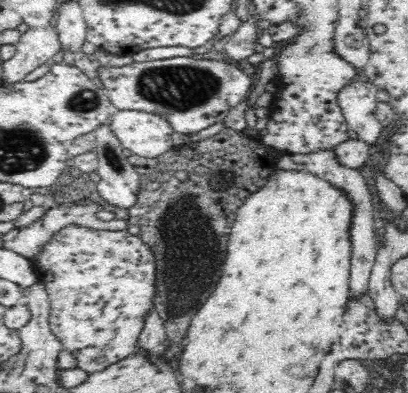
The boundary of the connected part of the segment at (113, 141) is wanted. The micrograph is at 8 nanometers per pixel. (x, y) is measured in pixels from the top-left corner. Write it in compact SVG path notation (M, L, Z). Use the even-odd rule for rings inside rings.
M102 124L94 130L95 135L95 153L98 156L98 169L100 181L97 182L97 191L99 197L106 207L117 209L125 213L126 210L136 205L138 201L138 188L140 188L140 174L136 174L134 166L130 167L130 162L123 154L124 148L121 142L114 135L113 130L108 124Z

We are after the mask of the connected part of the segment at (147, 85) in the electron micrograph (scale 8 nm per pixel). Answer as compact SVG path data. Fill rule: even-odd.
M216 55L132 61L119 67L94 65L92 73L99 76L116 108L159 114L167 118L174 131L184 135L194 135L211 124L223 123L228 110L247 99L253 88L251 75L232 63L220 61Z

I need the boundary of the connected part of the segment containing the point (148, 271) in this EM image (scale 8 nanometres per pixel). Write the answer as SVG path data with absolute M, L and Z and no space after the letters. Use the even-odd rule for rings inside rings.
M70 224L70 226L62 228L60 232L56 232L56 234L48 240L48 244L42 246L40 254L38 254L34 260L30 261L38 280L44 280L44 283L46 283L46 293L48 293L51 304L49 314L50 328L62 343L63 350L72 353L76 357L77 366L83 371L88 373L100 372L111 364L117 363L119 360L125 359L127 356L137 352L136 348L139 348L139 334L145 325L145 316L150 309L154 309L153 300L156 294L156 267L154 264L155 258L152 254L153 252L149 244L146 244L139 235L132 235L126 229L120 231L96 230L94 228L88 228L87 226Z

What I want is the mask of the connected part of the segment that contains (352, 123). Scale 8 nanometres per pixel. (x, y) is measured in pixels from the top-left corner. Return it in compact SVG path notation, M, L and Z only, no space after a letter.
M365 79L349 82L345 87L342 87L337 94L337 101L342 109L345 121L350 129L354 130L358 135L358 139L367 142L369 146L375 146L380 137L380 132L384 126L378 119L377 108L378 98L376 92L379 88Z

